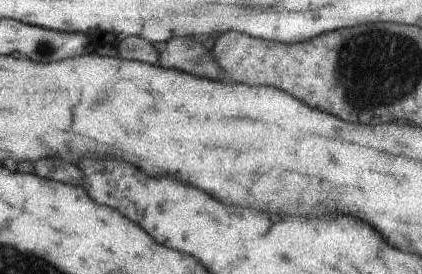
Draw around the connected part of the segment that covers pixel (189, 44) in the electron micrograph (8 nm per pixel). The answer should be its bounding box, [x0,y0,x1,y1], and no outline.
[157,38,221,80]

